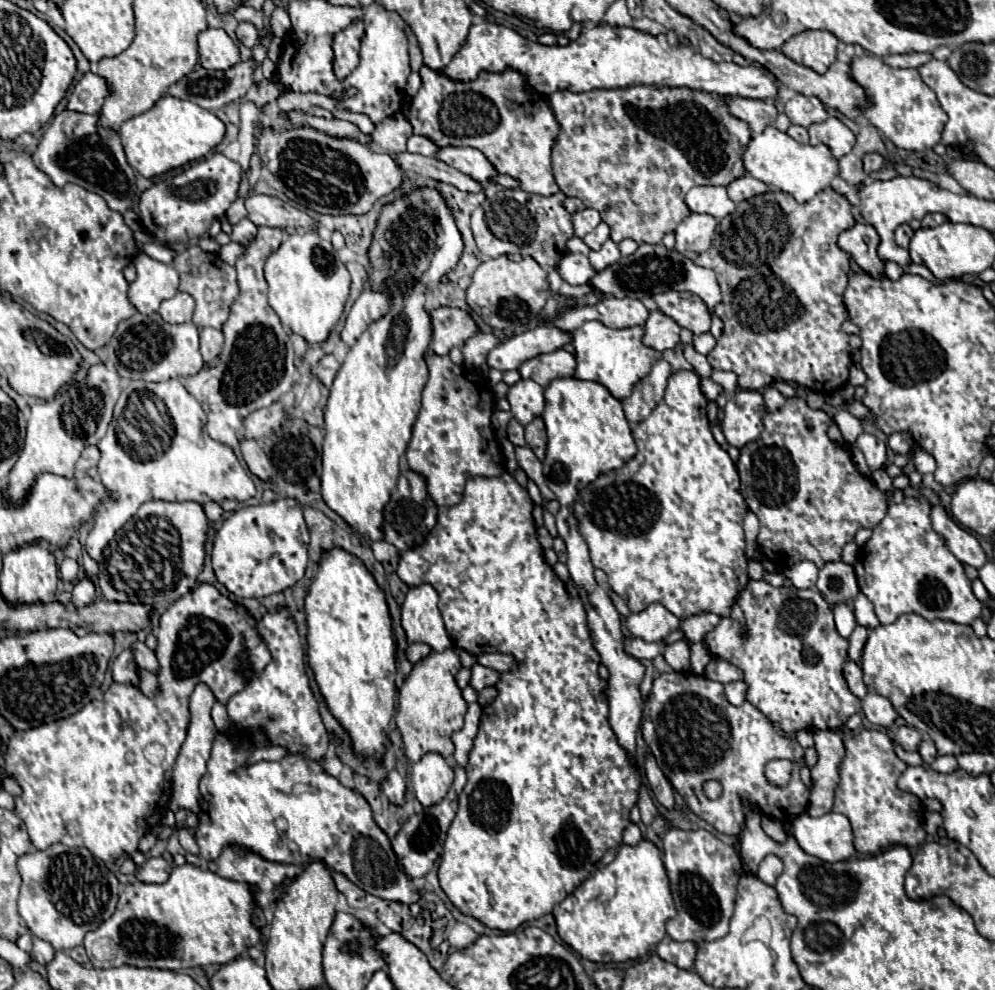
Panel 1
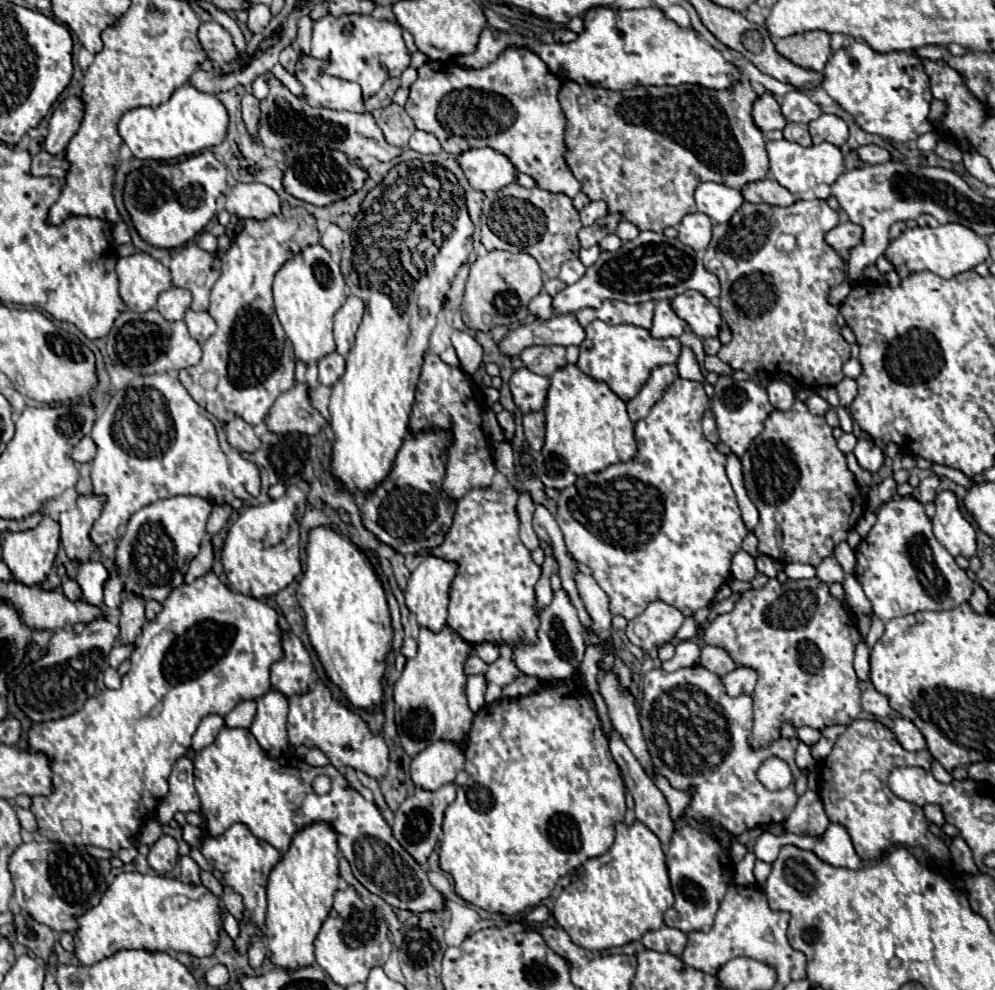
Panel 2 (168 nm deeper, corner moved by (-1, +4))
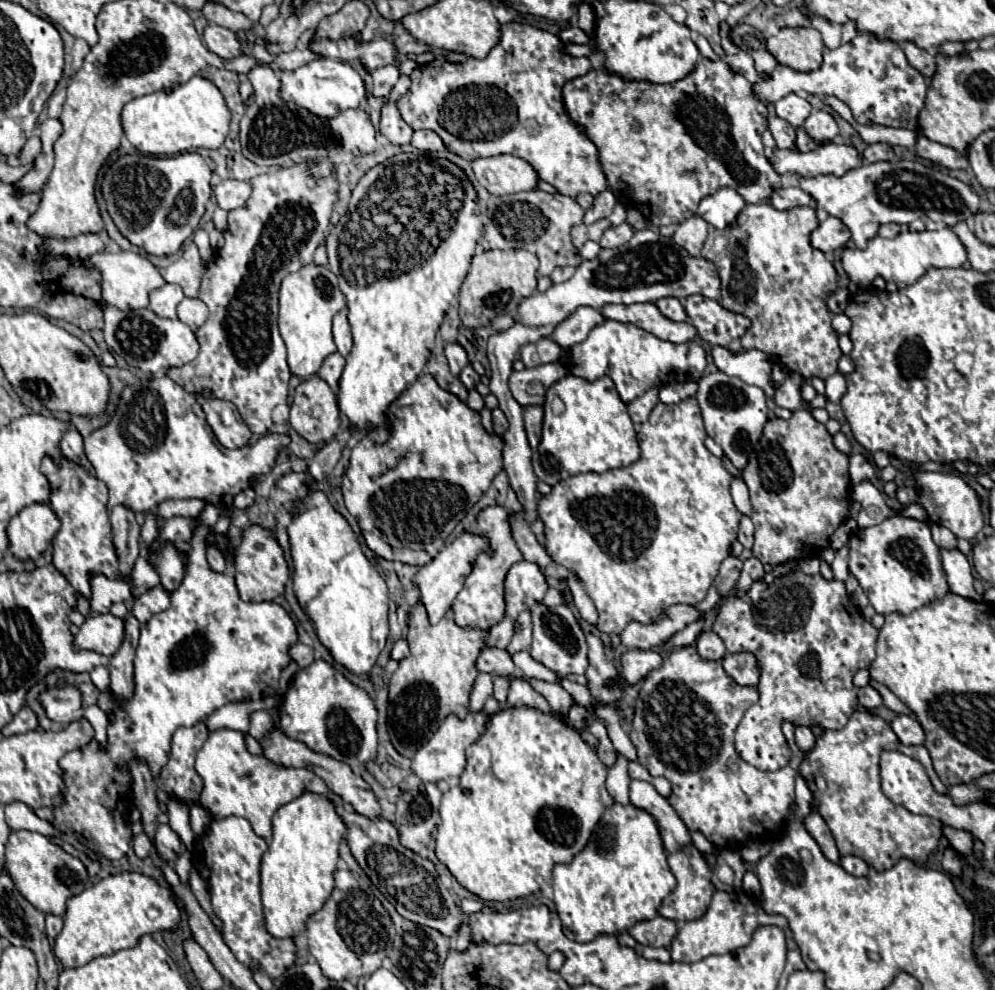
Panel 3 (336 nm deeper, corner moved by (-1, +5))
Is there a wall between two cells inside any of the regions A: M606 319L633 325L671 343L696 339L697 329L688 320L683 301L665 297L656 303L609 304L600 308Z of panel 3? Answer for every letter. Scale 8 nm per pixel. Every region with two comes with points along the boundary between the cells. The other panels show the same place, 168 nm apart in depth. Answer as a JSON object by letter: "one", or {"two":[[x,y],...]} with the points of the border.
{"A":{"two":[[654,303],[669,318],[677,321],[687,320]]}}

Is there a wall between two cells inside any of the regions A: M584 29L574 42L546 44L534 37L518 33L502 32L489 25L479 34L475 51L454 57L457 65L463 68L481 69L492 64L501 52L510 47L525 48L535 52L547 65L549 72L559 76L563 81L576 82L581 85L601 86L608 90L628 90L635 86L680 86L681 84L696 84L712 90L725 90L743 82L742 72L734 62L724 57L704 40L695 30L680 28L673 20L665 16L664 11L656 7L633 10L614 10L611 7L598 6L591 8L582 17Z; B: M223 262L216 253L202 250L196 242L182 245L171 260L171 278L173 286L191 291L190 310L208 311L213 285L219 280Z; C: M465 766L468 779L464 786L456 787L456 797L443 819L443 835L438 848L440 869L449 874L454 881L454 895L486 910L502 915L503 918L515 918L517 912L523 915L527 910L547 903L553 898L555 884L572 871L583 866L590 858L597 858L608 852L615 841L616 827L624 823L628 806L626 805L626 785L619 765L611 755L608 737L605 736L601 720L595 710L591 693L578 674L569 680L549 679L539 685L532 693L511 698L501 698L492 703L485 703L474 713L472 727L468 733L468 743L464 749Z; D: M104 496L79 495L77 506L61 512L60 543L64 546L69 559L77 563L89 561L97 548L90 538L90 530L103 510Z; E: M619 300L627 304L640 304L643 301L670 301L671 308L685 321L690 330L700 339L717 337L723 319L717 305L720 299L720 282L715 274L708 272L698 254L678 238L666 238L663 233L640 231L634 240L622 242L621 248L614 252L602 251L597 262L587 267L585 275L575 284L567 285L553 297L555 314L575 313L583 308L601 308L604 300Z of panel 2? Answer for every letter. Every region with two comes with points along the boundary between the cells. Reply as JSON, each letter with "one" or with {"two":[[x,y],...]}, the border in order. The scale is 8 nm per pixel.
{"A":"one","B":"one","C":"one","D":"one","E":{"two":[[670,301],[678,293],[686,289],[695,289],[714,302]]}}

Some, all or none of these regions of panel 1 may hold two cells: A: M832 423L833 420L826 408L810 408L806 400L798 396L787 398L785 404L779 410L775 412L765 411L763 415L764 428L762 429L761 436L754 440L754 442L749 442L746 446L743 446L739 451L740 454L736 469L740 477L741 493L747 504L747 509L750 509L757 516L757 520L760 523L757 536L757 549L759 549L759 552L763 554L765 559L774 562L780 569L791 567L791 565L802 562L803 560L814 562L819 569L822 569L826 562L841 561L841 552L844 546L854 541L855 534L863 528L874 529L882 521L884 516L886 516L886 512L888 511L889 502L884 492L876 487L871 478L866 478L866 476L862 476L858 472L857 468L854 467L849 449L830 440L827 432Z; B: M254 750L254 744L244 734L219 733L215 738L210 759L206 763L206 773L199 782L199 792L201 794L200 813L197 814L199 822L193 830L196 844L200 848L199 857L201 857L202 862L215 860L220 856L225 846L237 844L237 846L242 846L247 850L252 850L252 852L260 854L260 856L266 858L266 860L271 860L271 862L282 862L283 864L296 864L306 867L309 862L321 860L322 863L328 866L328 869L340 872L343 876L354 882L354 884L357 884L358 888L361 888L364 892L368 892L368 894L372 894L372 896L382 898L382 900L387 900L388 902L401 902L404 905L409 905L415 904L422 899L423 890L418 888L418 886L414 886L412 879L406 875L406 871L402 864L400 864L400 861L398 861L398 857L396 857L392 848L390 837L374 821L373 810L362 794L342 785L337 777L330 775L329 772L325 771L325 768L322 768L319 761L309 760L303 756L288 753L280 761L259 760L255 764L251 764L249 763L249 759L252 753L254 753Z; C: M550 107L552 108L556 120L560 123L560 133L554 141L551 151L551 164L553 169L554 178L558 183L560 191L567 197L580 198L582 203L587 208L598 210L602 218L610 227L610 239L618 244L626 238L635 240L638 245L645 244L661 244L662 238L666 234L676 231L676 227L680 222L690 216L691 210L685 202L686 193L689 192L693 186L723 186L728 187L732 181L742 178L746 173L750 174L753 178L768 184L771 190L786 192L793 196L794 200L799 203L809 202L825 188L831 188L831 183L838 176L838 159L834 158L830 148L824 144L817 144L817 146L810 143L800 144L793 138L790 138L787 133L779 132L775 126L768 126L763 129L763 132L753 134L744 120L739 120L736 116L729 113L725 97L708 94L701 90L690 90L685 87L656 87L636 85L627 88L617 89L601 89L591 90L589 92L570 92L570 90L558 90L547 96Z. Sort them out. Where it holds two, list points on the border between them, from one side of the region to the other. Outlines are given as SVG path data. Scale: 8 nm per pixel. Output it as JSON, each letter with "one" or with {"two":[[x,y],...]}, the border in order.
{"A":"one","B":"one","C":{"two":[[753,134],[742,153],[742,167],[747,172]]}}

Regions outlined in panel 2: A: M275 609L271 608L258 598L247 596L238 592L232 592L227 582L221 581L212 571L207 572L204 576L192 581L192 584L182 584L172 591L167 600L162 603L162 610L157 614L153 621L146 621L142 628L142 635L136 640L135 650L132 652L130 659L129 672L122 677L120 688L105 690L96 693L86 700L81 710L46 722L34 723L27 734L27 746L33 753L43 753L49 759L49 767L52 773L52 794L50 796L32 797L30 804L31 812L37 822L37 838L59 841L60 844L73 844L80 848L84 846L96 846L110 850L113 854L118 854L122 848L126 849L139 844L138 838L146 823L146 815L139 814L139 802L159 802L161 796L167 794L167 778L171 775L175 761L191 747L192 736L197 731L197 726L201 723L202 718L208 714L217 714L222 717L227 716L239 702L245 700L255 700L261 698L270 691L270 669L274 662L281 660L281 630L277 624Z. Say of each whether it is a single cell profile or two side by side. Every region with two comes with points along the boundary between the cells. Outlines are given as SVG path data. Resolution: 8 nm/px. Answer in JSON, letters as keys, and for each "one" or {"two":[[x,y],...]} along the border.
{"A":"one"}

